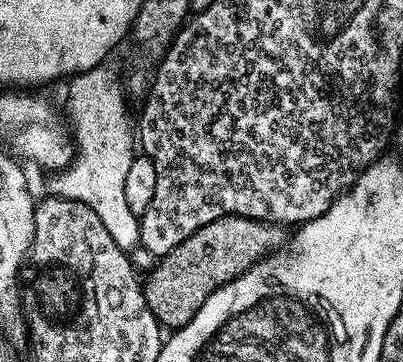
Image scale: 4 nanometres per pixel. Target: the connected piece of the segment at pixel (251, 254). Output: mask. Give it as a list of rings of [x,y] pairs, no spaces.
[[[222,216],[201,226],[185,242],[165,254],[146,273],[143,293],[149,310],[164,329],[184,328],[201,310],[205,298],[230,280],[236,280],[258,260],[279,251],[285,244],[285,228],[281,224],[264,224],[244,216]]]

